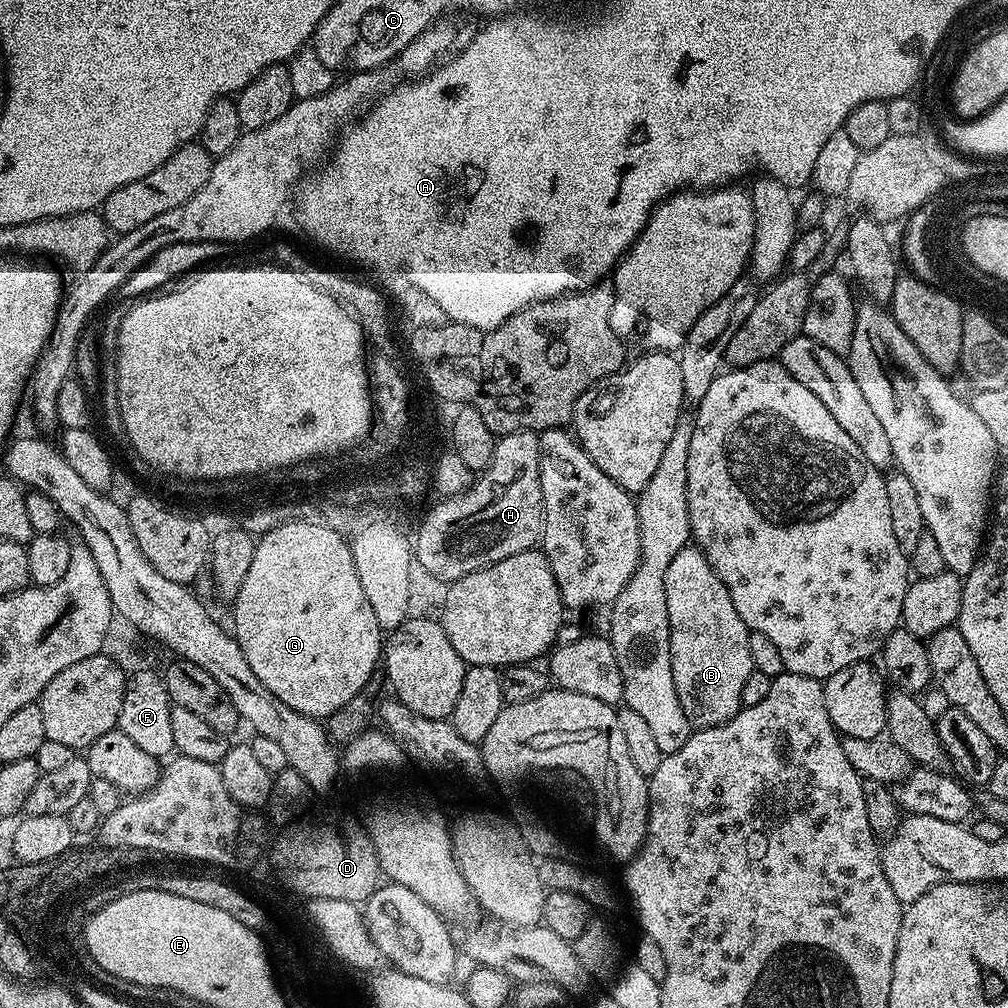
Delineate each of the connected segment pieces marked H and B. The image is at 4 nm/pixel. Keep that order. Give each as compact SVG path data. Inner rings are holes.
M506 432L497 439L494 454L484 471L473 479L472 485L457 496L445 496L424 516L414 536L414 560L435 577L451 582L519 552L537 547L540 529L544 526L542 486L540 485L540 437L535 432Z
M695 546L678 550L674 562L664 571L664 589L666 590L666 614L670 618L670 654L674 670L674 688L686 718L696 728L709 728L724 724L734 718L742 707L742 686L746 678L754 671L750 658L749 629L738 618L734 602L730 602L730 590L718 578L711 562Z

